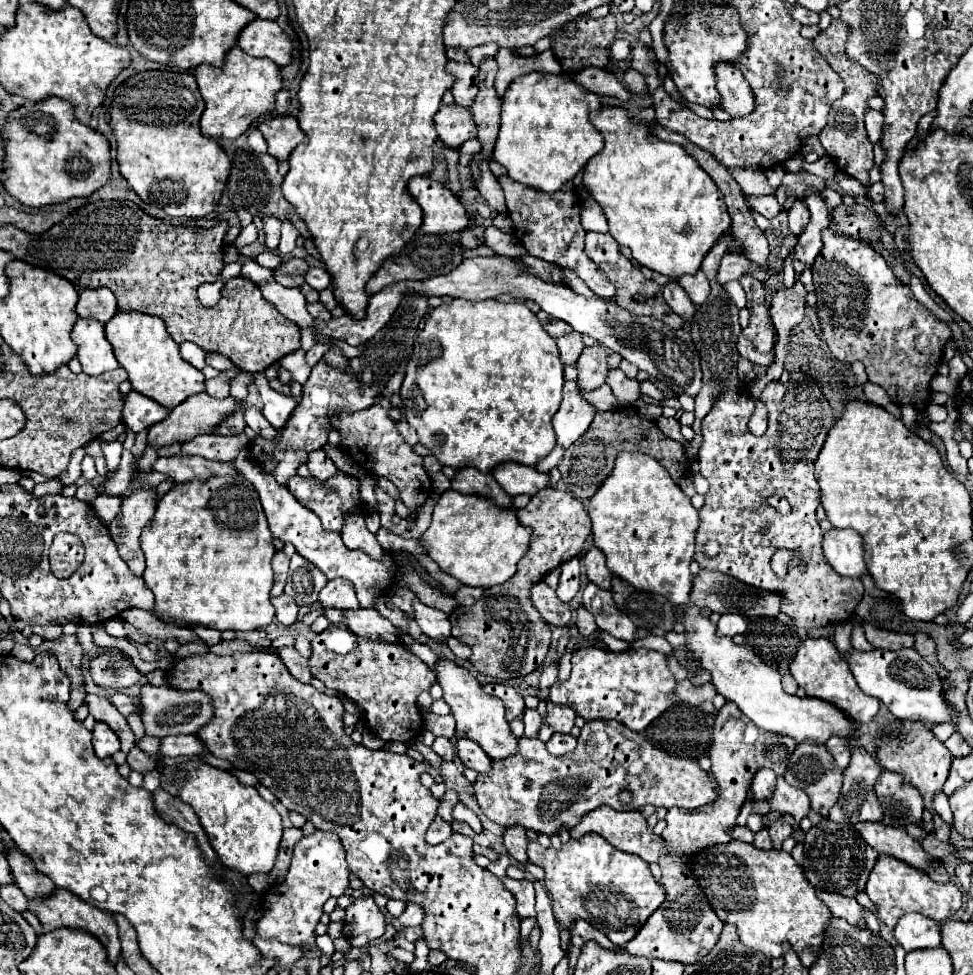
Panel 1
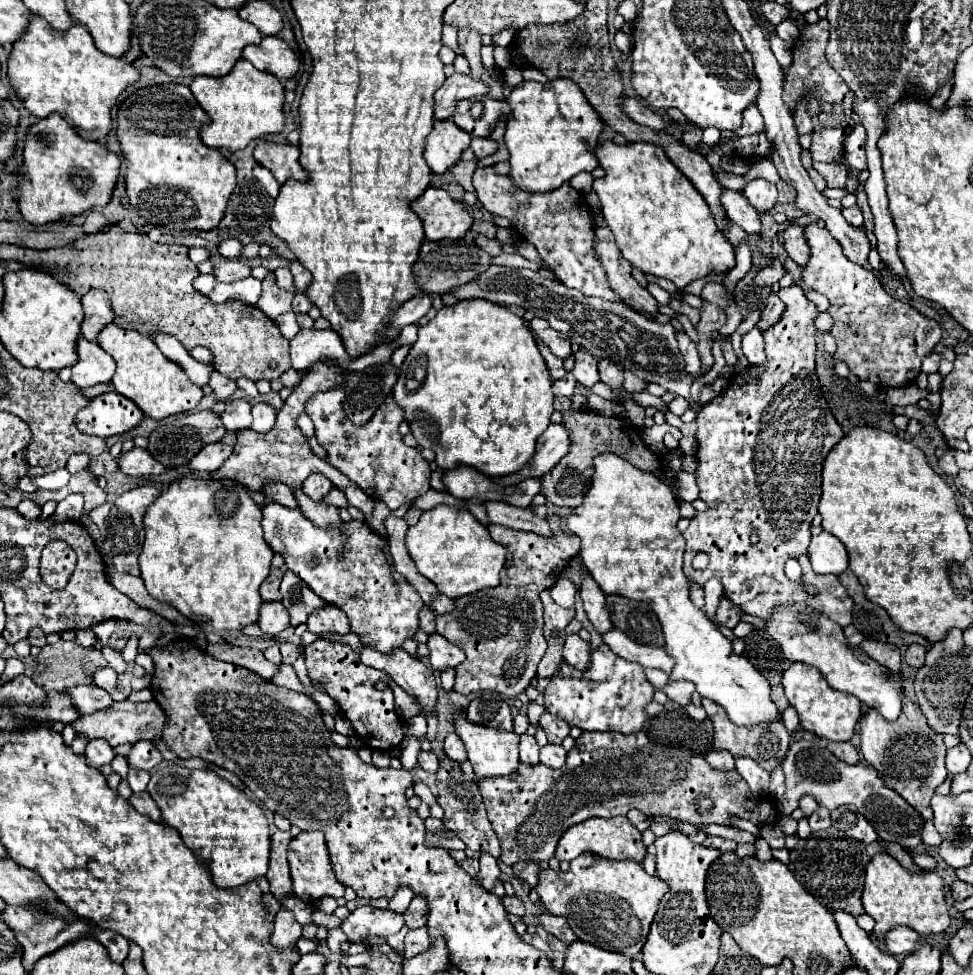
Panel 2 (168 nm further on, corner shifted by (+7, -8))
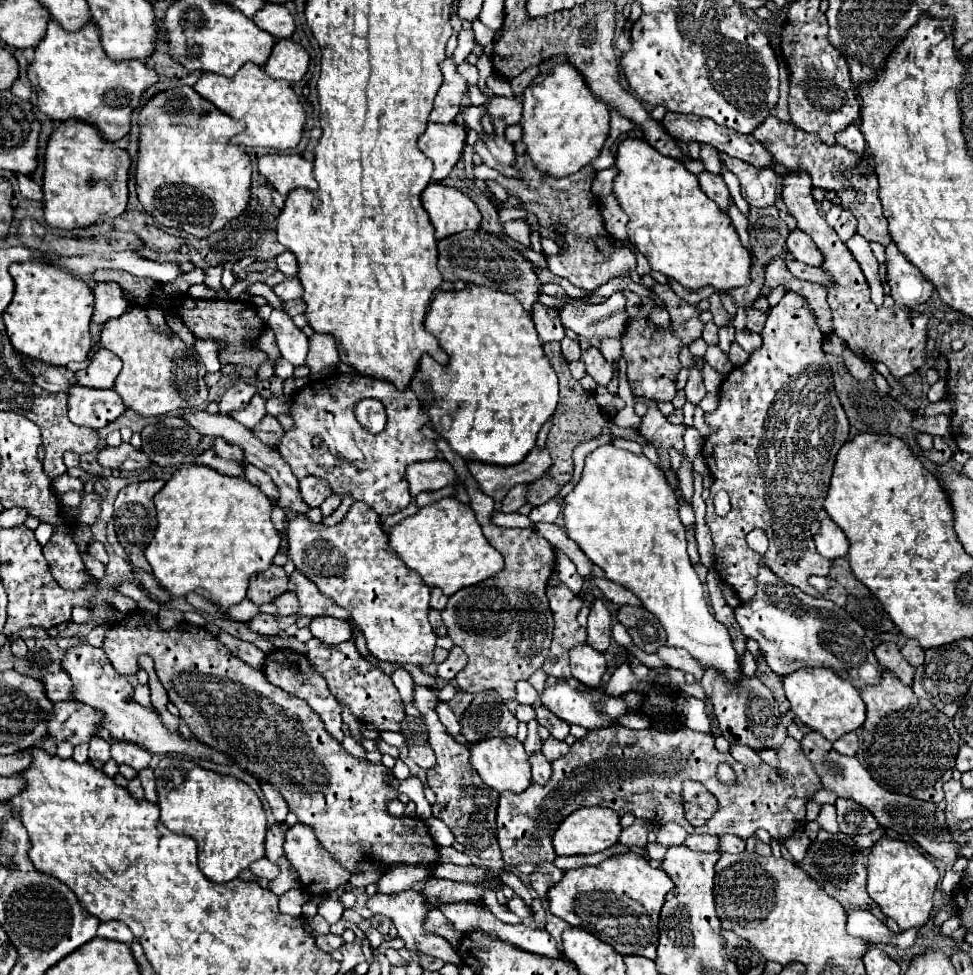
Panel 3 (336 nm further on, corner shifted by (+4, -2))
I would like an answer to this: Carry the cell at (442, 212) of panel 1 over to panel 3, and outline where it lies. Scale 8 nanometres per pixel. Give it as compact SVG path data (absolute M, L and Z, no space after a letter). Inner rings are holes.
M431 182L421 194L421 204L431 218L437 240L443 240L445 236L457 234L461 230L479 228L479 208L469 196L455 188Z

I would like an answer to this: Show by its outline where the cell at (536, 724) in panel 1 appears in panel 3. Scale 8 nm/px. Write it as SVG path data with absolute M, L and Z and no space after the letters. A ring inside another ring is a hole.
M541 752L539 754L533 754L529 758L529 762L531 762L531 768L533 768L533 782L547 784L551 780L551 774L553 774L551 762Z

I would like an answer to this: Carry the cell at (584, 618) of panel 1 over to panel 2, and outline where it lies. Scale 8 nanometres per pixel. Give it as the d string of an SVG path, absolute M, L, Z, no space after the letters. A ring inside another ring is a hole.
M578 634L568 636L564 644L564 660L572 664L578 670L584 670L588 666L588 654L590 654L590 644L584 642Z

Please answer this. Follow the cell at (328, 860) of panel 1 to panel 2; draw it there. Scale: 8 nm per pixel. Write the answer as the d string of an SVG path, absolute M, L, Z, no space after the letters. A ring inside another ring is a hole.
M302 832L300 836L296 836L288 846L288 862L292 874L292 892L304 904L314 904L324 896L332 896L332 898L344 896L344 884L338 882L338 878L334 876L326 838L322 832Z

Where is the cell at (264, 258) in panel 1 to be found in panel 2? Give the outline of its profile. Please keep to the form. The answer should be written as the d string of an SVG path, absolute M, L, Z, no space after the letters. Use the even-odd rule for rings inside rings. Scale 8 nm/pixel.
M224 260L214 266L214 276L218 278L218 282L226 282L226 284L244 280L250 274L252 274L252 266L248 266L242 260Z

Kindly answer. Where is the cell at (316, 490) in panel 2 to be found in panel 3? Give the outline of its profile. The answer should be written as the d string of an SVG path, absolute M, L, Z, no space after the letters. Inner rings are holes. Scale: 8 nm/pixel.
M315 476L301 478L299 488L301 488L301 500L305 500L305 504L309 504L309 508L319 508L323 504L323 500L331 496L329 484L325 484L325 480L315 478Z

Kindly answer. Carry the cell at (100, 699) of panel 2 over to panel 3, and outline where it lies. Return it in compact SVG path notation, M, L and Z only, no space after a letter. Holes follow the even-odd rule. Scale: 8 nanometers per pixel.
M57 672L57 674L43 674L41 676L41 684L47 690L47 696L51 702L65 702L71 700L71 678L65 672Z

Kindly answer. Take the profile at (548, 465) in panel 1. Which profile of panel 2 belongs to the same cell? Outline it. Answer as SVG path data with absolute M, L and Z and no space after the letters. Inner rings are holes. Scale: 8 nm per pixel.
M526 478L518 484L518 488L514 490L514 494L506 496L504 500L508 504L514 504L514 506L522 506L522 508L528 508L532 498L540 492L542 488L542 478Z

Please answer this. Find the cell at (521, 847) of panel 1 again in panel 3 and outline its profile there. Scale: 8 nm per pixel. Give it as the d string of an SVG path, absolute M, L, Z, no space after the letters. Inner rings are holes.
M547 864L547 866L539 866L537 872L533 872L529 878L531 878L531 888L539 894L539 898L547 900L547 890L563 878L563 870L555 868L553 864Z

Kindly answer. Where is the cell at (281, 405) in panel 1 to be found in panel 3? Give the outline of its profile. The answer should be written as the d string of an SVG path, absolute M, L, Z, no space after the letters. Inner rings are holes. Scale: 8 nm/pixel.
M255 394L253 400L249 400L249 404L247 404L245 408L241 408L241 410L237 410L237 412L231 412L229 416L233 416L233 418L235 418L237 422L241 422L245 428L253 428L265 414L267 414L267 412L265 412L265 400L263 400L259 394Z

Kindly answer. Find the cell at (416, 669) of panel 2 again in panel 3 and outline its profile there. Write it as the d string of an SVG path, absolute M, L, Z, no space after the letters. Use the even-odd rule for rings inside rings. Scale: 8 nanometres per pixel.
M415 686L415 706L421 714L425 714L427 726L429 726L429 748L437 756L437 764L427 770L427 786L435 792L437 802L433 804L433 816L443 820L455 840L463 844L469 852L483 852L491 848L493 844L493 858L501 858L499 846L497 846L497 826L495 826L495 812L497 812L497 800L499 792L489 788L475 772L475 768L469 762L469 748L463 744L457 744L453 736L449 736L443 728L443 724L437 718L437 712L433 710L437 704L437 696L431 688Z

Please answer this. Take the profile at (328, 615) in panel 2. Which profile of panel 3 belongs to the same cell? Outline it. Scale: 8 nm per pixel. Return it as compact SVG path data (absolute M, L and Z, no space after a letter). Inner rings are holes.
M319 616L311 622L311 632L317 640L321 640L325 646L337 646L345 640L351 640L351 626L347 622L341 622L337 618Z

